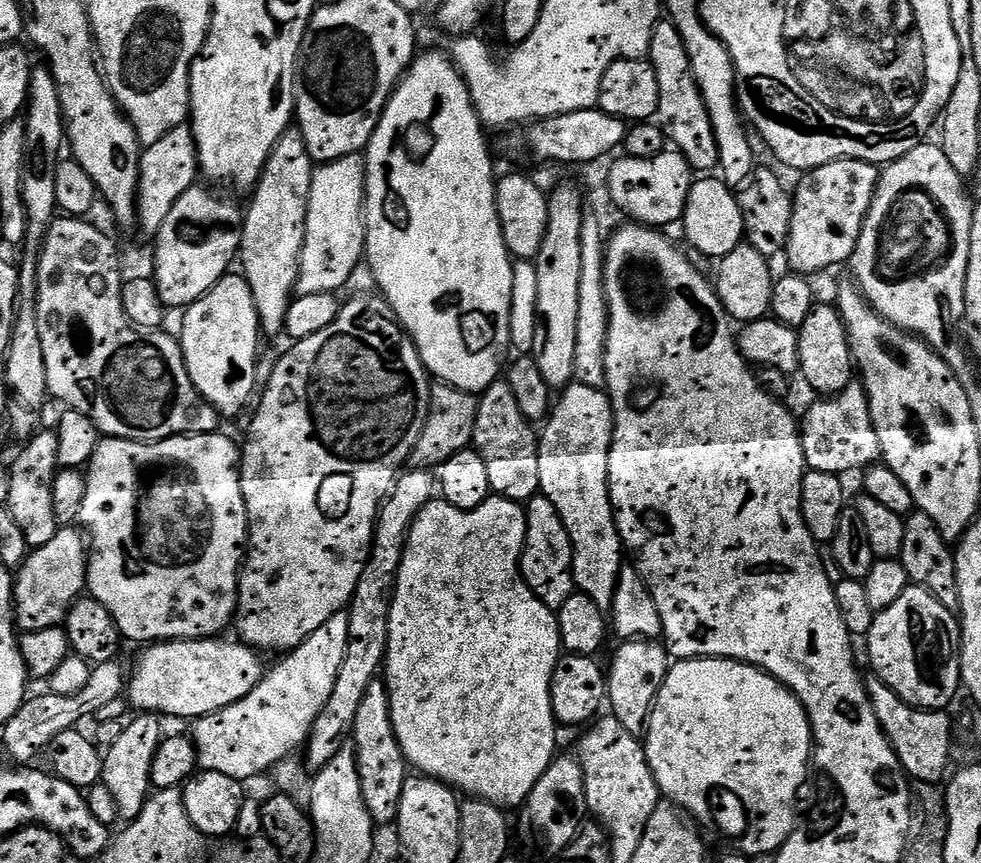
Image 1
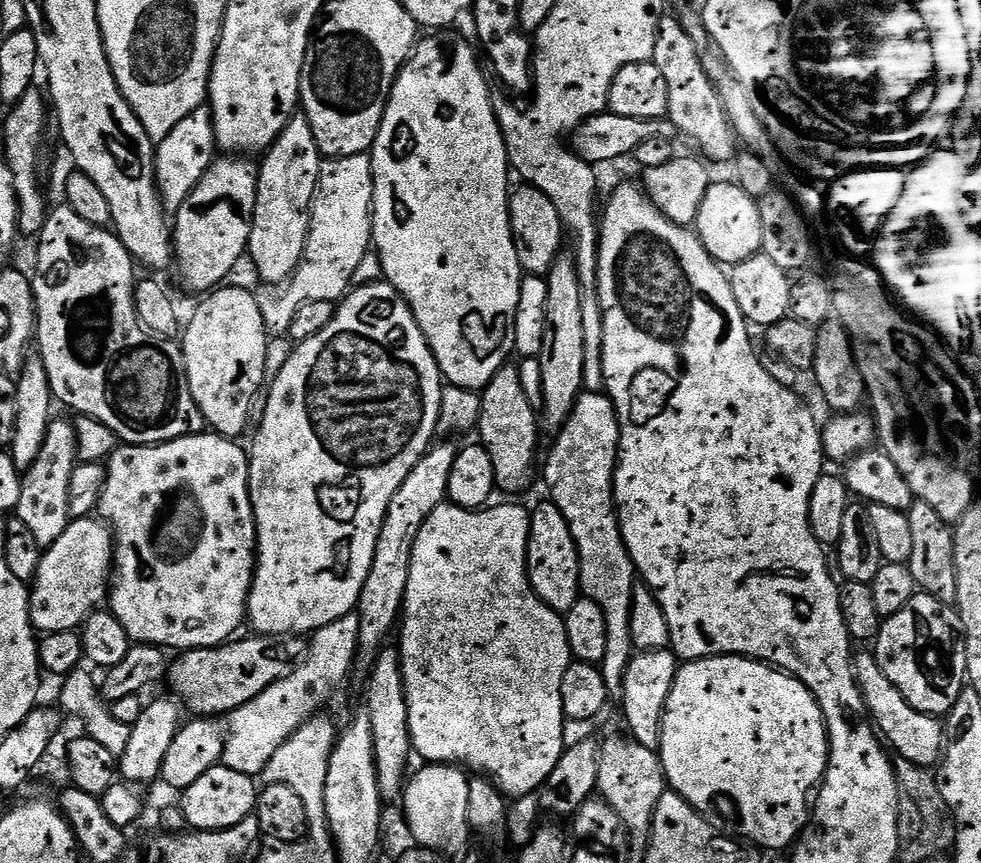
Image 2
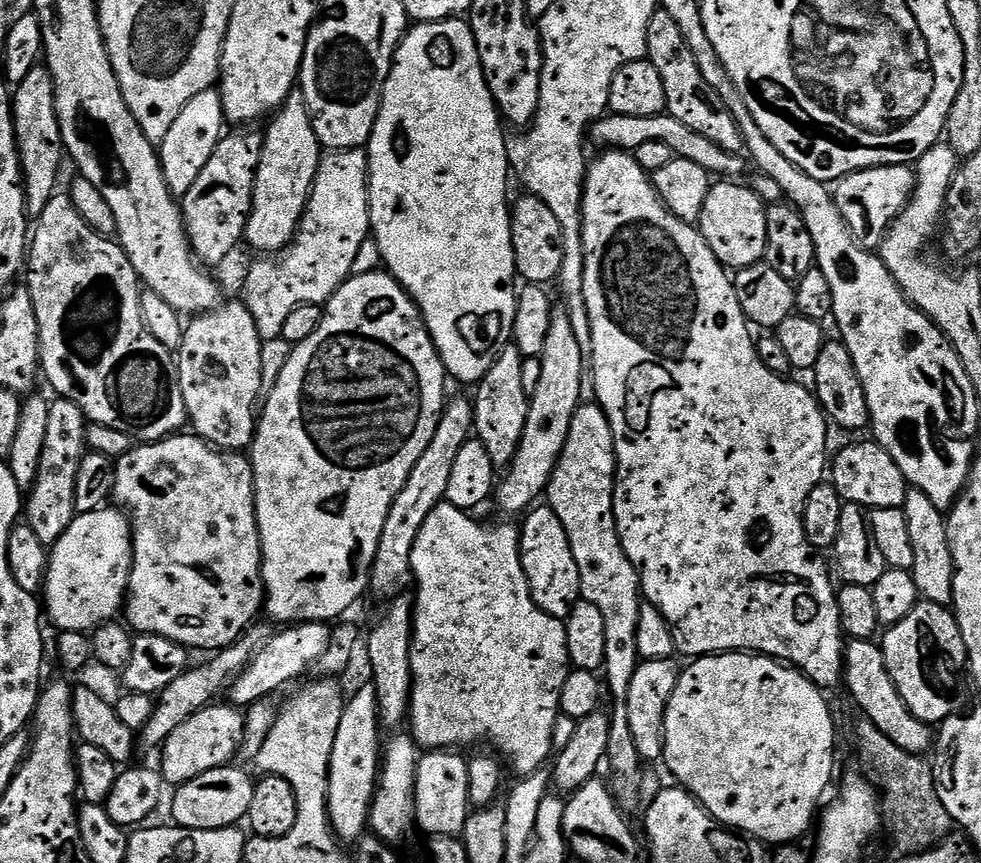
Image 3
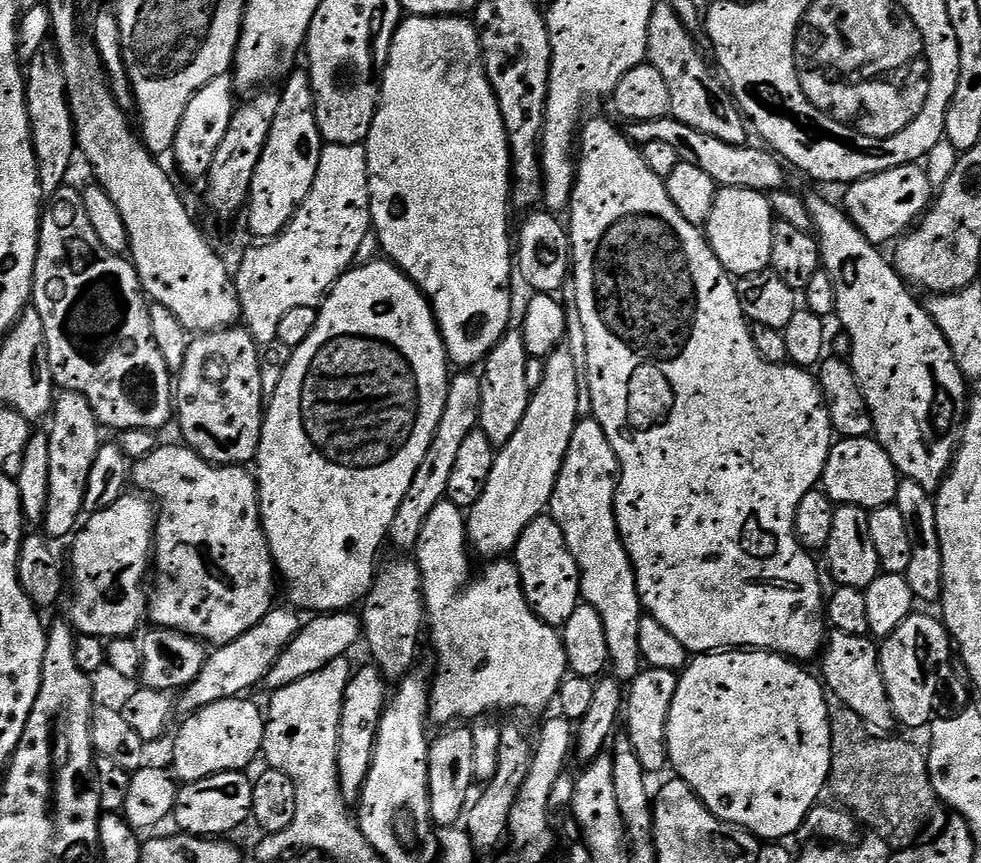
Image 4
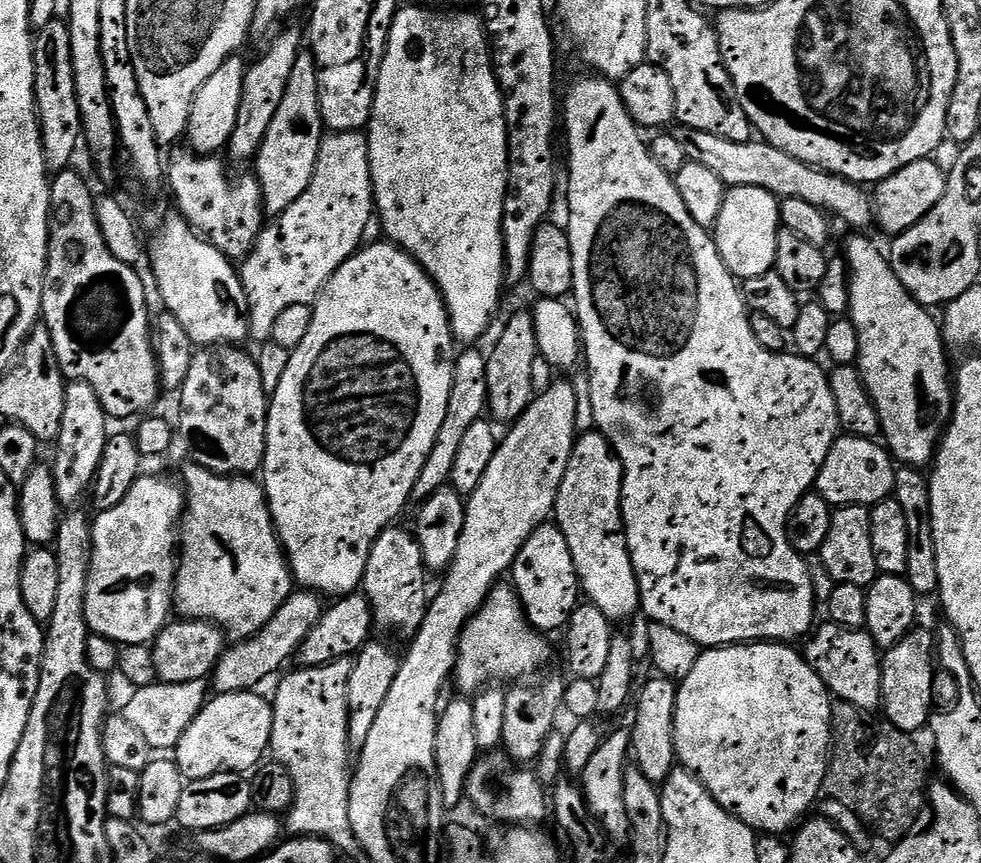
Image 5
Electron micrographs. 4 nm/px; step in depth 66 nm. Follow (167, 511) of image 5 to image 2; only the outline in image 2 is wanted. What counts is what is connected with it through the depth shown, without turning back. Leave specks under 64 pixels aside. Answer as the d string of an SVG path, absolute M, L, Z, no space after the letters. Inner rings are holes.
M76 518L68 529L49 548L43 549L36 579L31 581L28 597L28 613L33 629L37 633L71 632L79 629L91 612L97 611L105 603L110 592L110 573L114 568L114 537L112 529L96 518Z

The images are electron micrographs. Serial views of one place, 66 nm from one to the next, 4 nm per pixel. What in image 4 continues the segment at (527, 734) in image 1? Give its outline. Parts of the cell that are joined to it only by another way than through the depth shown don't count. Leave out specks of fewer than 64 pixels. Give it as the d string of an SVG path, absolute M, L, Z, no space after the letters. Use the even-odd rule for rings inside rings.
M441 502L430 510L430 518L426 518L426 526L422 526L422 534L418 538L414 549L414 559L420 567L422 582L424 583L424 606L426 609L426 628L432 632L432 648L436 651L436 660L440 663L440 673L436 677L431 677L430 687L428 689L428 714L431 723L439 726L448 726L453 722L471 722L478 716L495 713L495 708L529 708L530 711L536 712L539 708L544 708L548 703L557 699L560 691L560 684L564 681L565 676L569 675L570 669L566 650L564 649L564 637L553 625L548 624L530 606L530 602L524 593L524 587L520 581L520 571L516 569L515 563L508 558L496 558L484 568L481 576L476 576L468 584L468 575L472 572L472 564L468 561L470 557L470 545L468 542L468 529L466 527L466 516L461 508Z

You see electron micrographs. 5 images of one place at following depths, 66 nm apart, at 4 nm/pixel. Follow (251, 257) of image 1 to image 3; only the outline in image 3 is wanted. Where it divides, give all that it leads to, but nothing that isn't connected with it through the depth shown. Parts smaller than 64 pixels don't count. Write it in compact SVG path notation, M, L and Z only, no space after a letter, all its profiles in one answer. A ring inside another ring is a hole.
M298 90L288 95L270 123L268 132L263 133L264 145L256 171L252 213L246 233L247 243L252 243L260 254L279 254L292 243L300 227L300 219L308 208L308 196L312 193L312 183L322 155L322 145L314 134L306 98Z

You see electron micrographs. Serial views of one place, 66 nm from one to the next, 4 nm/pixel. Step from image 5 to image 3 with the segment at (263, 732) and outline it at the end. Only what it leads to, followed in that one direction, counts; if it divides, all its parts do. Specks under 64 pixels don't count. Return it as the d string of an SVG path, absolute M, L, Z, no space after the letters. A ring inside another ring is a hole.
M219 704L203 708L186 718L186 722L182 722L182 726L178 726L178 730L174 730L174 734L170 734L170 738L163 744L158 768L169 785L185 784L198 778L198 774L206 774L233 763L232 755L238 752L244 742L246 716L235 706Z

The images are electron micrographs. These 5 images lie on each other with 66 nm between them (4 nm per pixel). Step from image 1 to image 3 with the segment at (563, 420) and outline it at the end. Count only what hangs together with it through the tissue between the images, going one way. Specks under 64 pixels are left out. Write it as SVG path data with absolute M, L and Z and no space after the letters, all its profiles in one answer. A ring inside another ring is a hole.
M581 403L570 422L570 434L566 434L556 468L548 480L546 504L554 510L554 514L558 514L558 522L566 526L566 538L570 538L574 562L578 562L581 597L598 606L598 611L606 621L606 658L602 676L606 681L607 695L608 692L612 695L606 768L622 784L620 792L618 788L619 797L628 800L636 792L636 782L642 767L638 746L634 746L634 733L630 731L630 718L626 718L630 681L642 659L638 654L638 610L642 603L642 593L640 575L636 573L630 558L626 558L626 550L616 529L615 489L616 447L610 422L599 404Z

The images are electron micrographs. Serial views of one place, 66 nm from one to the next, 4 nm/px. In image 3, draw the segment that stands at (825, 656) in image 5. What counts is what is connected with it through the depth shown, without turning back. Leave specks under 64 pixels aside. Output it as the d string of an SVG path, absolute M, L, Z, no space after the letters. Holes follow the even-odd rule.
M849 639L844 646L843 687L848 687L852 700L861 708L863 719L869 720L894 746L902 746L902 750L924 754L933 747L934 732L929 725L924 724L902 702L890 674L886 670L884 655L880 644L872 640Z

